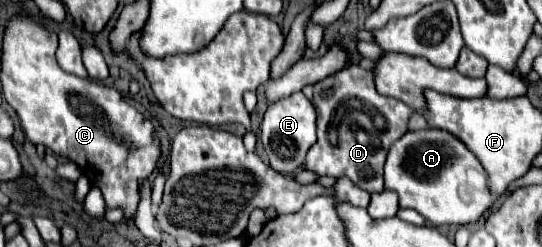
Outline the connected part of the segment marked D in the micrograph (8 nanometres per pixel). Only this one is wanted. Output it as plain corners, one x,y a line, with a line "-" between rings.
356,64
336,72
332,78
326,78
324,86
306,86
302,92
318,112
318,142
310,148
304,168
320,176
348,176
368,192
382,192
382,164
386,160
386,152
390,144
408,130
406,126
412,108
396,98
378,94
372,72
362,70

